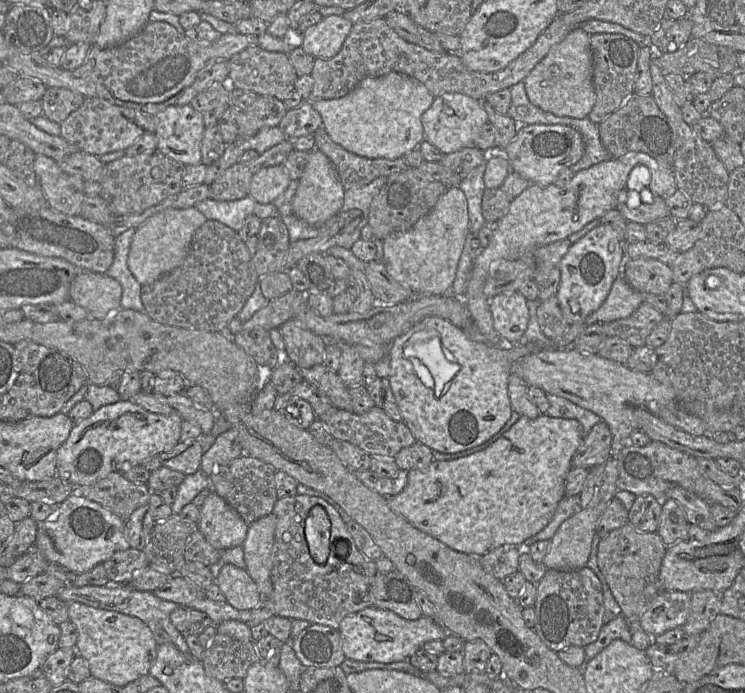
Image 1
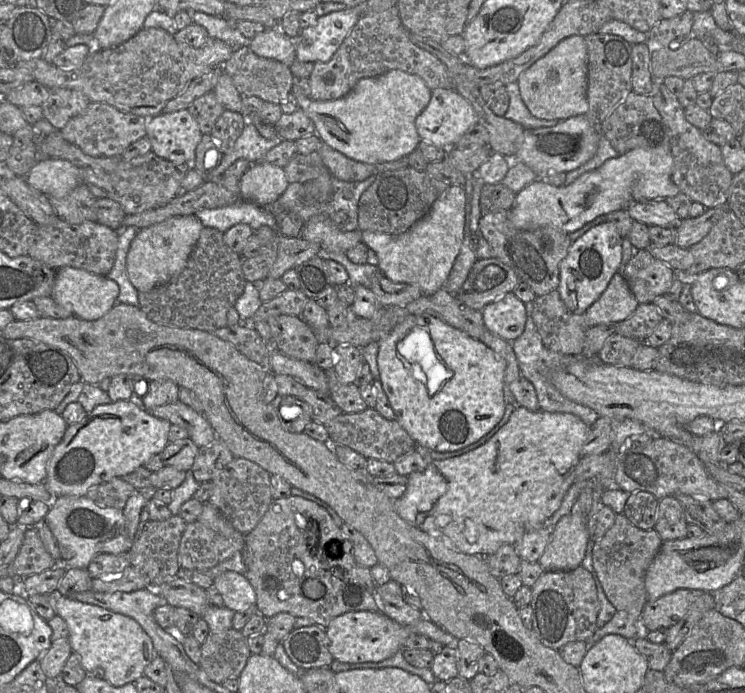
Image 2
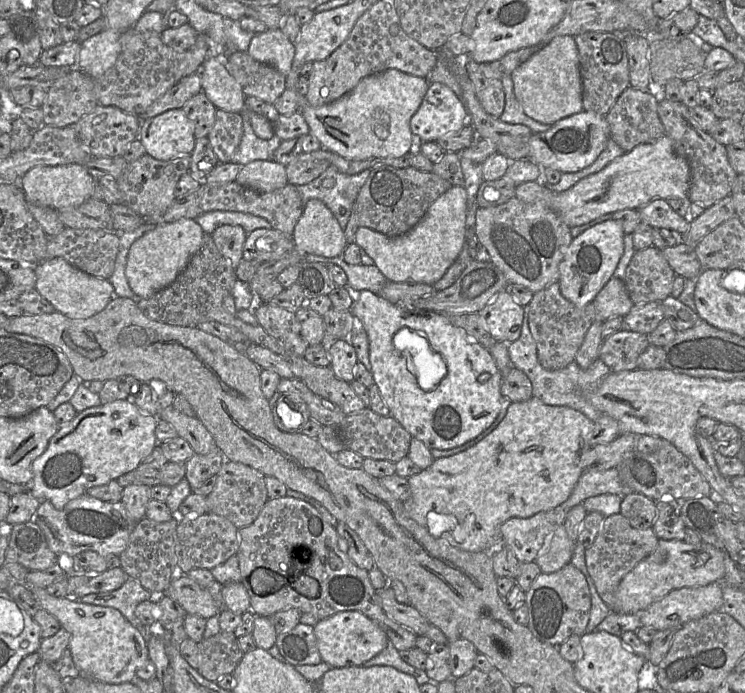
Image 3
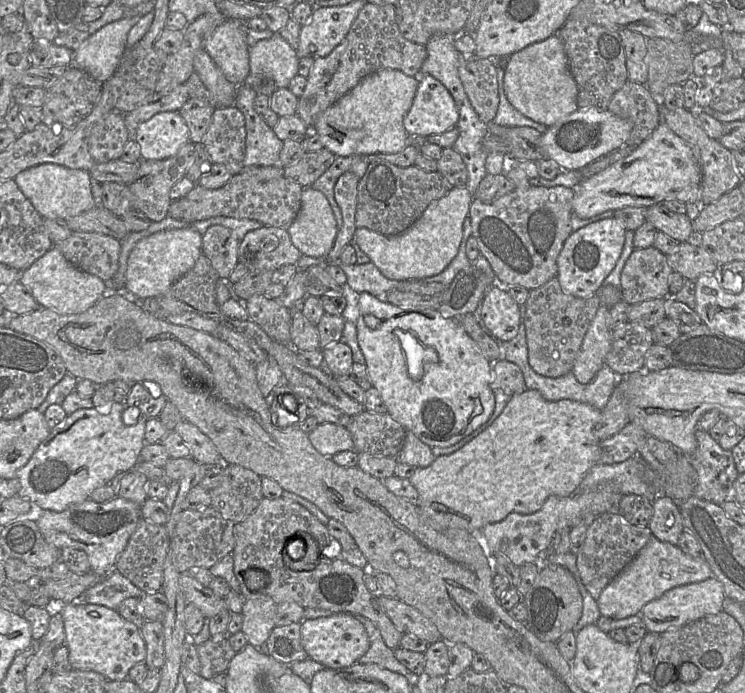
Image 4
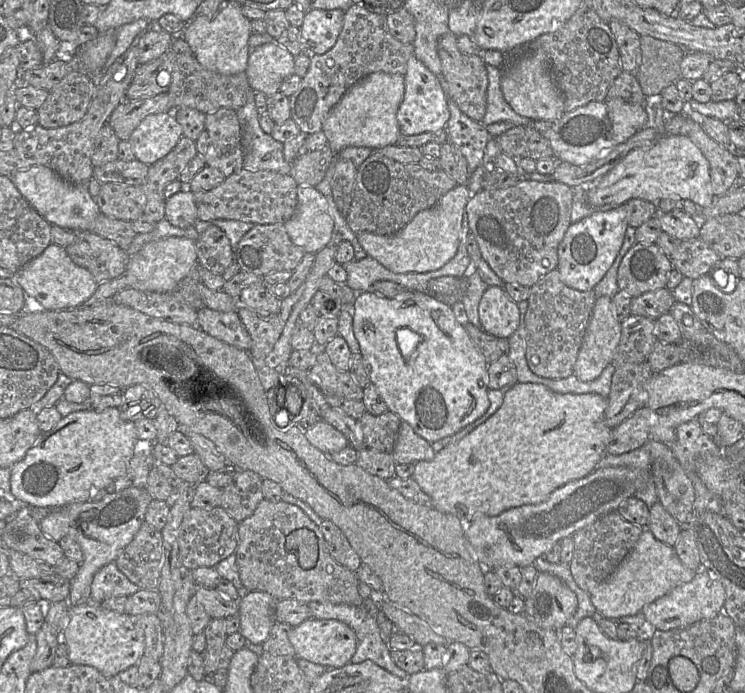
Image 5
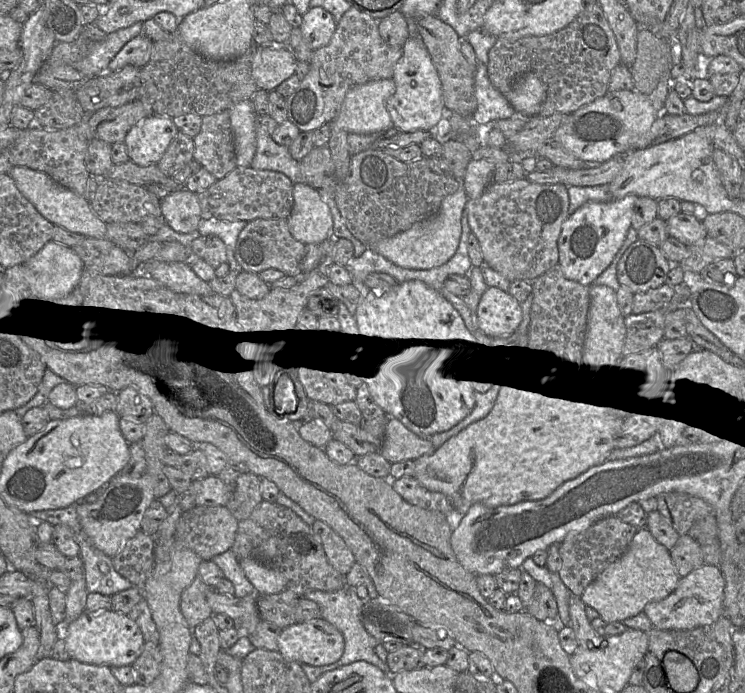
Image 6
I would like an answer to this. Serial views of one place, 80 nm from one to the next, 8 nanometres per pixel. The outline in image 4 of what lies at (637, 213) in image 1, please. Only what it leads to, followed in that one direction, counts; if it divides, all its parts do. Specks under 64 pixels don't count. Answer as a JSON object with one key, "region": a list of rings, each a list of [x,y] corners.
{"region":[[[662,203],[647,208],[646,221],[652,223],[657,231],[667,234],[678,242],[692,240],[694,237],[692,220],[686,214],[670,211]]]}

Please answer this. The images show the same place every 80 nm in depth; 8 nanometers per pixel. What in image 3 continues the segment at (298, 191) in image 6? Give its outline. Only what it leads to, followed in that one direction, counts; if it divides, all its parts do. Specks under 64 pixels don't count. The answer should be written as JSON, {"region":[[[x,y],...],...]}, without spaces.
{"region":[[[310,199],[304,204],[291,237],[295,248],[301,253],[327,258],[341,256],[348,245],[338,221],[318,199]]]}

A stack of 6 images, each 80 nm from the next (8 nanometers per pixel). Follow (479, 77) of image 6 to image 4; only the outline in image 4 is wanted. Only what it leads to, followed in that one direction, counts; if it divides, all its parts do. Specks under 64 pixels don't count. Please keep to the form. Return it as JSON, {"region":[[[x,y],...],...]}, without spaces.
{"region":[[[496,67],[498,80],[499,106],[497,113],[491,123],[503,127],[531,127],[540,132],[545,133],[548,129],[545,125],[535,122],[521,113],[519,113],[509,102],[504,91],[504,68]]]}

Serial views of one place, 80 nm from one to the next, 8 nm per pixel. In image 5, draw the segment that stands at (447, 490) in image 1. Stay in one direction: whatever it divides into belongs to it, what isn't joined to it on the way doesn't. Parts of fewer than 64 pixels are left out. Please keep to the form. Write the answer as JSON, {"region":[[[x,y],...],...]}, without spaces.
{"region":[[[539,383],[514,384],[500,408],[456,443],[445,446],[430,461],[415,463],[412,478],[430,496],[433,507],[469,520],[477,513],[496,516],[503,511],[545,501],[557,488],[593,472],[607,454],[612,429],[605,423],[607,398],[598,394],[560,394]]]}

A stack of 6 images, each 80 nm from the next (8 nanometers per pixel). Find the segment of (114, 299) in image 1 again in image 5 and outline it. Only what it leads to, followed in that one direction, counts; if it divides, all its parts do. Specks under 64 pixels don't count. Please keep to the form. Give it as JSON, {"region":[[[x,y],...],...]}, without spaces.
{"region":[[[54,243],[12,276],[37,307],[50,311],[80,307],[94,294],[98,286],[87,269],[75,264],[66,249]]]}

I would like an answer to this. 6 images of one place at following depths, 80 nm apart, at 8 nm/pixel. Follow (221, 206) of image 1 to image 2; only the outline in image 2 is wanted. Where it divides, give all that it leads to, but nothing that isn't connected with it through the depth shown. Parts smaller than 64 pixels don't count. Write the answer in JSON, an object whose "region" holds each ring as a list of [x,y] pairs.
{"region":[[[243,199],[229,206],[201,209],[195,215],[204,227],[215,228],[223,233],[237,224],[247,224],[253,231],[262,226],[277,229],[276,220],[269,211]]]}

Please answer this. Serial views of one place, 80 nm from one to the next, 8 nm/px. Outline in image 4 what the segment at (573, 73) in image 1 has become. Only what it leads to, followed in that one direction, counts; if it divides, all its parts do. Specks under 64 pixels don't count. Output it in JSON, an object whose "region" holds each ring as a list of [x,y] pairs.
{"region":[[[557,35],[528,45],[504,60],[504,91],[523,116],[546,127],[577,111],[578,88],[569,70],[564,44]]]}

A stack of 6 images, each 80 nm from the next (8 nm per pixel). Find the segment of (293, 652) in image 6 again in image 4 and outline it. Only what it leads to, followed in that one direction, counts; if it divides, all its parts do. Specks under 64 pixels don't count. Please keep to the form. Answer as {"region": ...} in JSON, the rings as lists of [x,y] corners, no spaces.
{"region":[[[334,613],[331,616],[306,620],[301,623],[301,643],[308,659],[330,669],[342,669],[355,663],[369,649],[369,638],[364,625],[350,613]]]}

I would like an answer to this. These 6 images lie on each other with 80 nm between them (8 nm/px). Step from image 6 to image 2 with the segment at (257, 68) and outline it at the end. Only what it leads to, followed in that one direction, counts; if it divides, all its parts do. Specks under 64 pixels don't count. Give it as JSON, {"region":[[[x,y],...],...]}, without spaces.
{"region":[[[266,28],[249,42],[250,49],[258,56],[277,60],[290,66],[296,58],[295,46],[281,29]]]}

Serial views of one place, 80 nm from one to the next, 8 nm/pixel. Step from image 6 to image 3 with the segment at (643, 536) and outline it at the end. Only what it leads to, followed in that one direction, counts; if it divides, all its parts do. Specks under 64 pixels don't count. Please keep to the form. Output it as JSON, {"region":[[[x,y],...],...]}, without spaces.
{"region":[[[659,539],[656,549],[627,573],[617,588],[612,612],[639,613],[670,591],[685,587],[701,587],[710,583],[723,583],[725,554],[711,544],[693,545],[684,540]]]}

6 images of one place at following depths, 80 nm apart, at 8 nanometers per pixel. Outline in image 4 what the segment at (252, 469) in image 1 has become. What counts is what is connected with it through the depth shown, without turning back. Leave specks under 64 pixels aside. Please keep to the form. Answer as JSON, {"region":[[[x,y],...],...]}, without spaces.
{"region":[[[224,464],[221,484],[210,491],[211,507],[223,518],[240,523],[248,518],[263,500],[262,481],[258,474],[235,464]]]}

